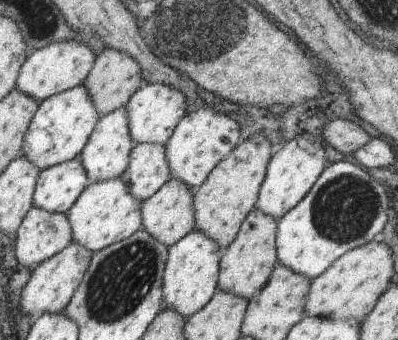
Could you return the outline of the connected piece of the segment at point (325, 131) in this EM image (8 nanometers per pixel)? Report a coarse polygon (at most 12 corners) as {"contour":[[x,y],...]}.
{"contour":[[324,120],[321,134],[331,148],[353,154],[371,139],[358,124]]}

